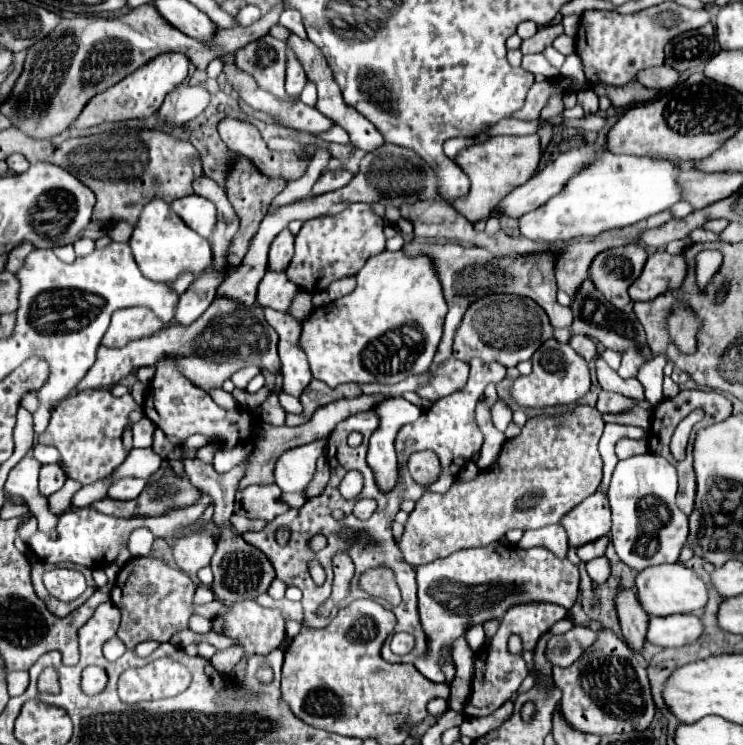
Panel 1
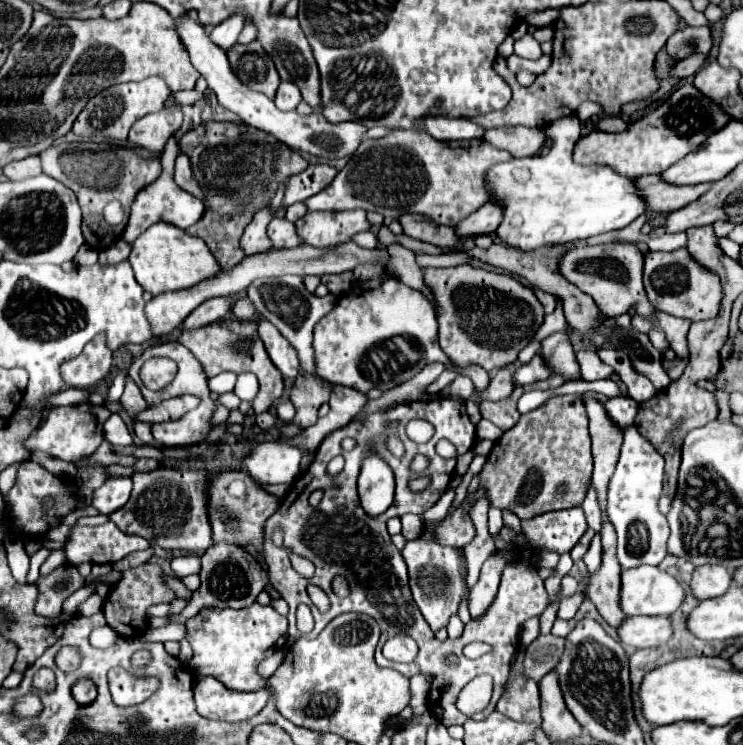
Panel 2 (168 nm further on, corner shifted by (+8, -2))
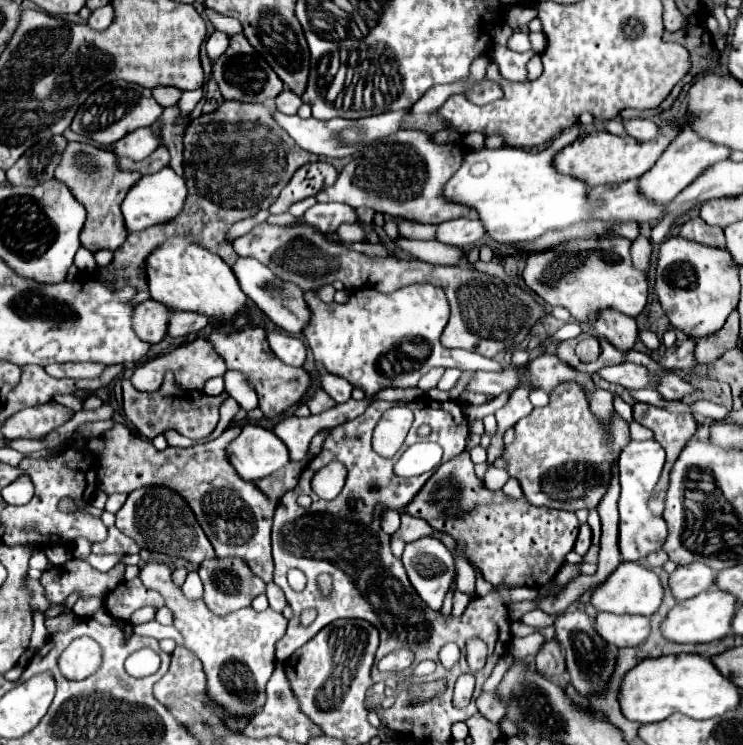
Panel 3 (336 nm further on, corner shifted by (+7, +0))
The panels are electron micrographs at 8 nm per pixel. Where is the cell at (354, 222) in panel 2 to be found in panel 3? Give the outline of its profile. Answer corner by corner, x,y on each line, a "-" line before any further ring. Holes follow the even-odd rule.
315,203
305,211
303,221
321,233
333,233
343,223
359,223
357,211
343,203

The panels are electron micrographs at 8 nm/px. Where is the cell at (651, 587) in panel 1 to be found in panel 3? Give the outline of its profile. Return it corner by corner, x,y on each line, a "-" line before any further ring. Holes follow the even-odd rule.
621,563
609,575
609,579
593,591
591,601
597,611
607,611
607,613
617,613
617,615
635,613
635,615
651,617
663,601
663,585
661,585
661,579
651,569
639,563

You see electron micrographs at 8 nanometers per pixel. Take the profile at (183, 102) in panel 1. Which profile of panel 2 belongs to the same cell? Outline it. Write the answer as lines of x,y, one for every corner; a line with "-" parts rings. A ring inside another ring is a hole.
174,103
164,105
162,111
152,113
136,121
136,125
130,129
128,141
136,147
142,147
150,153
162,151
168,137
174,135
182,125
182,109

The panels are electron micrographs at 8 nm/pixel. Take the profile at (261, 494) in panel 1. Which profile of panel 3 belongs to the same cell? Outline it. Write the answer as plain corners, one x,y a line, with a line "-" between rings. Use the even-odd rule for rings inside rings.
115,425
109,433
105,433
107,449
97,463
97,479
99,487
105,493
131,493
143,485
159,483
179,491
187,497
199,525
203,527
207,539
211,541
215,553
241,557
255,575
271,581
273,575
273,559
271,559
271,521
273,511
277,507
255,483
245,481
233,469
225,455
225,447
239,435
241,427
233,425
223,431
221,437
199,443
189,449
167,447
157,451
151,441
133,435
125,425

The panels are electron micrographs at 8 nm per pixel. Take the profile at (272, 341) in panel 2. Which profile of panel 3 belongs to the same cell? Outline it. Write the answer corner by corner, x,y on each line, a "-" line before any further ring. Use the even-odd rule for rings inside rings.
271,331
267,333
267,341
271,345
271,351
287,365
291,367
301,367
305,363
307,357
307,347
301,339
297,337
289,337
287,333
277,333

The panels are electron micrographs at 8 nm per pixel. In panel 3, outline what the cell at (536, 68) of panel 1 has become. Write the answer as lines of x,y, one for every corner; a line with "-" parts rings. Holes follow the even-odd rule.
495,45
493,47
493,53
491,53
491,59
499,65
501,69
501,75
509,81
525,81
527,79
527,71
525,71
525,63
535,57
537,53
535,51
527,51
527,53
517,53
517,51
511,51
507,47
499,47

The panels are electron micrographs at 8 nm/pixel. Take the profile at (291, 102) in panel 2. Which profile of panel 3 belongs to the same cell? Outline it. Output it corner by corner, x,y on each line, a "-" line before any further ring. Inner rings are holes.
285,89
283,93
279,93
279,95
277,95
275,105
277,105
277,109
279,109
279,111
283,111
285,115
295,115
295,113
297,113
297,109
301,107
301,97
297,97
293,91

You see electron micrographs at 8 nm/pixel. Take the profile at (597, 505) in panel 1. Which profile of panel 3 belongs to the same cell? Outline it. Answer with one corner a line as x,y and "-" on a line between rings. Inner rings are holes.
469,451
459,459
437,467
433,477
423,485
407,511
425,519
433,529
447,531
459,543
459,551
473,559
485,581
491,585
511,583
511,587
541,587
565,561
577,539
579,521
575,513
547,507
531,507
527,499
511,501
503,491
489,491
473,471

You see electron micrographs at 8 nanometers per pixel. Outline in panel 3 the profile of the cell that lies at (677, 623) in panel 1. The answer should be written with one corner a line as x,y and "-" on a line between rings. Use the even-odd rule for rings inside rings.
599,613
595,629
613,647
637,647
651,633
651,619
643,615
607,615

